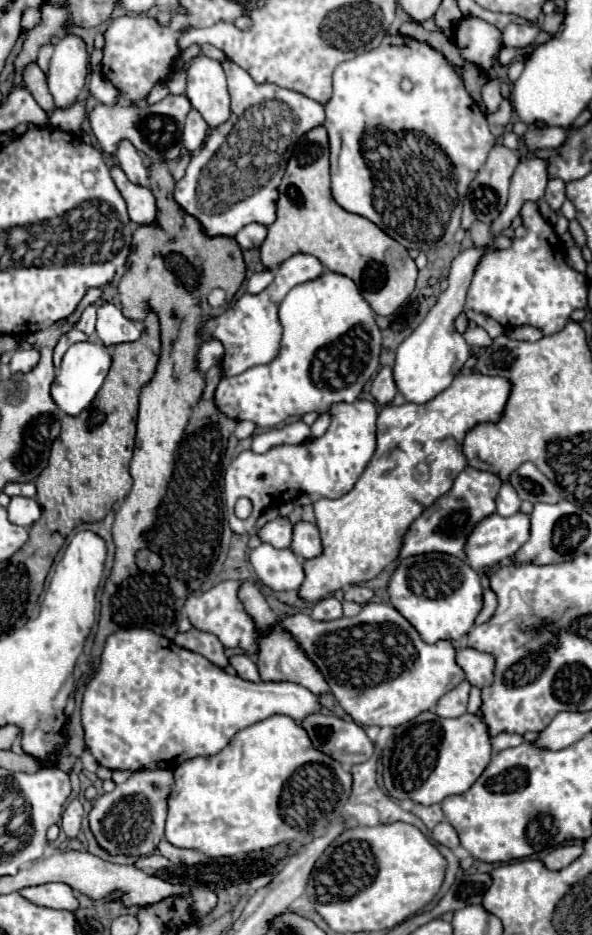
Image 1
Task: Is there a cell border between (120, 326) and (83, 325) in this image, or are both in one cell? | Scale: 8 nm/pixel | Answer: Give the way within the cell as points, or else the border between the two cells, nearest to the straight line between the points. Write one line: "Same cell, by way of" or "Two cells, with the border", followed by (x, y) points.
Two cells, with the border (93, 338), (96, 324), (96, 311), (98, 310), (98, 305), (104, 304), (104, 301)

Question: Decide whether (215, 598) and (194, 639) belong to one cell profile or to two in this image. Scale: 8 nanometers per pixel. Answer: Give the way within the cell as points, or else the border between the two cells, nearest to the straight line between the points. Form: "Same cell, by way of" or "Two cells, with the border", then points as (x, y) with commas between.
Two cells, with the border (193, 627), (195, 627), (197, 630), (202, 630), (203, 632), (214, 634), (223, 643), (223, 646), (226, 649)

